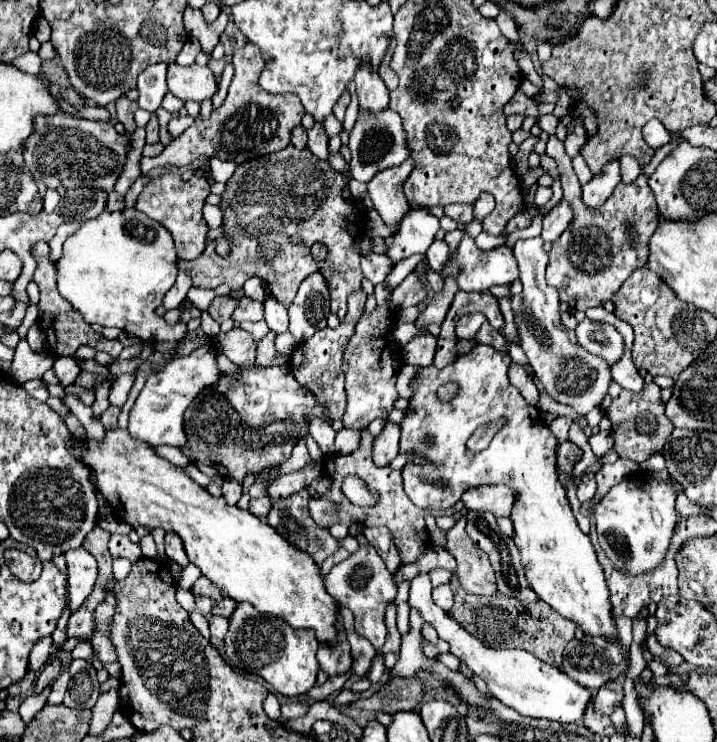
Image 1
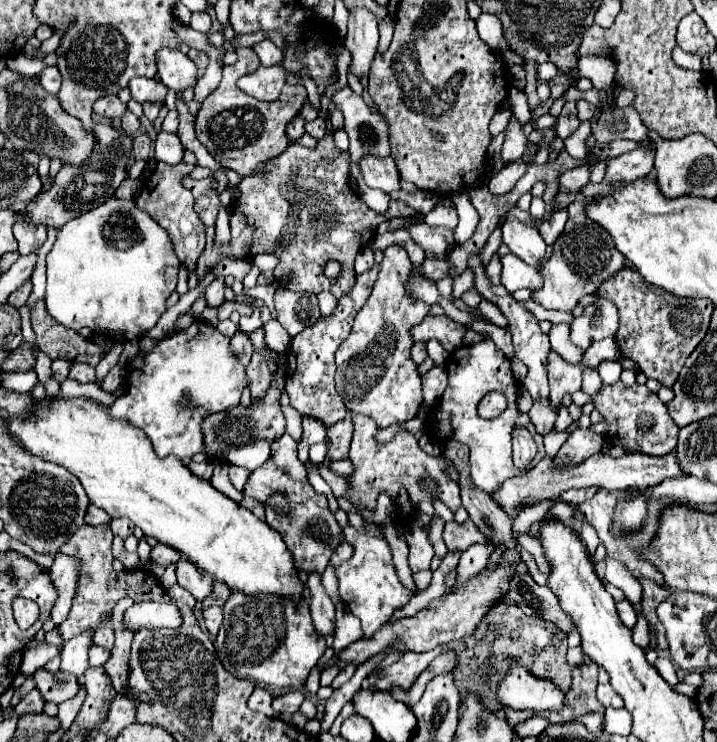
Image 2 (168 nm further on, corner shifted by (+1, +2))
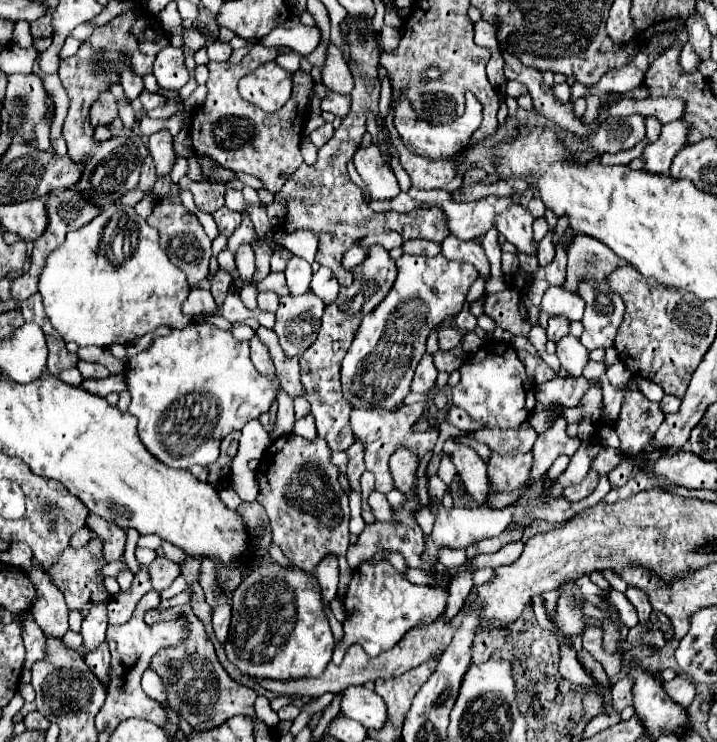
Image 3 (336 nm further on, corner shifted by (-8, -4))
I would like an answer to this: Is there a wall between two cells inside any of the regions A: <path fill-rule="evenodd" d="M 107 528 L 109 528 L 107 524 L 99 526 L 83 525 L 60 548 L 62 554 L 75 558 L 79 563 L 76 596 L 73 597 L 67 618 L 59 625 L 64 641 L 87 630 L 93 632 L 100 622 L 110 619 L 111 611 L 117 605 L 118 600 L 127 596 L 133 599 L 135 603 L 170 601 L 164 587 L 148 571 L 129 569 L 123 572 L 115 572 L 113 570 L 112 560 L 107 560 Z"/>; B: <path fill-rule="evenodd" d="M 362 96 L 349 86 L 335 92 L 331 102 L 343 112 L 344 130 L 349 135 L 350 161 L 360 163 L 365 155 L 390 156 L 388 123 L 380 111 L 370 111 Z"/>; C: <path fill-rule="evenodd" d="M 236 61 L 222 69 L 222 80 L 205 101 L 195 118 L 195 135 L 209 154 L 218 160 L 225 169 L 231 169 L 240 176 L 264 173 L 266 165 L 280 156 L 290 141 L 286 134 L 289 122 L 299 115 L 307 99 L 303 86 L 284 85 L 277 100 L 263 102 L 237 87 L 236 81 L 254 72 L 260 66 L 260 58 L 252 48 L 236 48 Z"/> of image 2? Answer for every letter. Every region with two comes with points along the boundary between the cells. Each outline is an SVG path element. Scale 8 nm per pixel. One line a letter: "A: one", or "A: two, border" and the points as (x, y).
A: one
B: one
C: one

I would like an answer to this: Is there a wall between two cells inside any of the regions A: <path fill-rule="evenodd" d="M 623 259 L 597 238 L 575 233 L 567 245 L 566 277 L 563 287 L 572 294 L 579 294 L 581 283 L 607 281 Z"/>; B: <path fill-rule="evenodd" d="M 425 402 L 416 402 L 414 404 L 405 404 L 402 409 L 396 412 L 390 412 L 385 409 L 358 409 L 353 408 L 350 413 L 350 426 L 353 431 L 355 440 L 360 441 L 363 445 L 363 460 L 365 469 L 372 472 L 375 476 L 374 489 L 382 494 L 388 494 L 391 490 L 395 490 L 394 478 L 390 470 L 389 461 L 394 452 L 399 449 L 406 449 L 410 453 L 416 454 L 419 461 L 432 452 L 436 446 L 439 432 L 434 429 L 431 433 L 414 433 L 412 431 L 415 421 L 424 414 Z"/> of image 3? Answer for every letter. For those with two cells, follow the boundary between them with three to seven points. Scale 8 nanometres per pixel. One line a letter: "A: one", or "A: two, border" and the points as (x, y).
A: one
B: one

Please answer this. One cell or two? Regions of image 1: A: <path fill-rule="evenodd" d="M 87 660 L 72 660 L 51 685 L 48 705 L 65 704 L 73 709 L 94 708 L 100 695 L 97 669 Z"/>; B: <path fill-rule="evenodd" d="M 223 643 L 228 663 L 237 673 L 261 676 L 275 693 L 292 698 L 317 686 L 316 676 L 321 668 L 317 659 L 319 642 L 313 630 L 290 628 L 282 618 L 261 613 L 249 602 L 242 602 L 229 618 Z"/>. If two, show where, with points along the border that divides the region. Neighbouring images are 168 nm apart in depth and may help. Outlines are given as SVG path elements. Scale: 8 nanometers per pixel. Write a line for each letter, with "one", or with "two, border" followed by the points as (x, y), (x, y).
A: two, border (68, 668), (69, 679), (62, 699), (63, 702)
B: one

